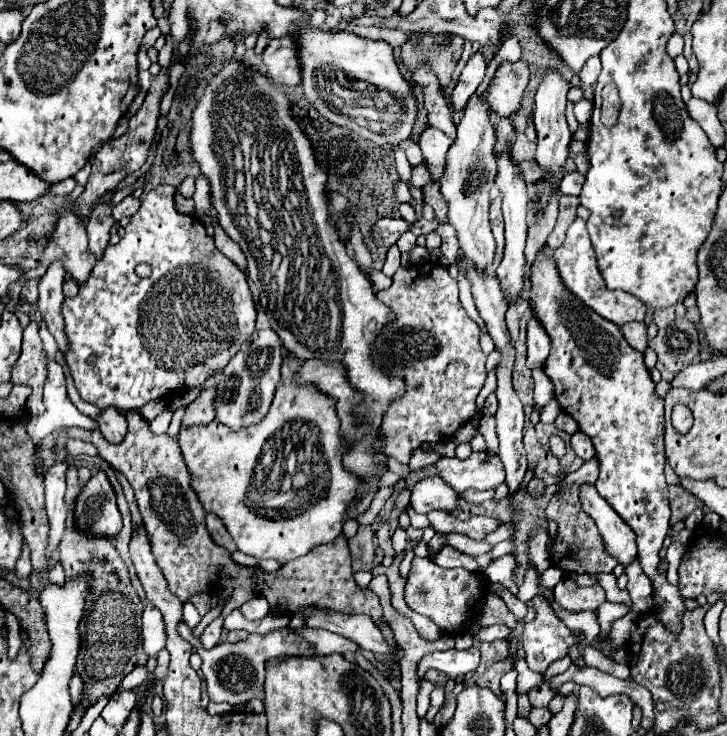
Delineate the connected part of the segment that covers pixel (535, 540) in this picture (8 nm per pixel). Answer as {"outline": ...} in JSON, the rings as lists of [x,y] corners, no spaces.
{"outline":[[[536,530],[532,534],[532,540],[530,540],[530,560],[538,566],[540,572],[548,570],[550,568],[550,558],[546,554],[546,542],[548,542],[548,532],[546,530]]]}

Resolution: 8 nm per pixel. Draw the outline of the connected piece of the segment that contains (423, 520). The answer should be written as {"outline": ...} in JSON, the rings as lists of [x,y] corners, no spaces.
{"outline":[[[408,504],[405,508],[405,511],[408,513],[410,517],[410,523],[413,527],[417,529],[425,529],[426,527],[430,527],[431,524],[426,515],[416,513],[410,504]]]}

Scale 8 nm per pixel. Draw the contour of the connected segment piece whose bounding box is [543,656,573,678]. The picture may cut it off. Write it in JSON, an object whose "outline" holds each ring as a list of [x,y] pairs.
{"outline":[[[569,656],[553,662],[543,673],[544,678],[552,678],[557,674],[565,672],[572,665],[572,663],[573,662]]]}

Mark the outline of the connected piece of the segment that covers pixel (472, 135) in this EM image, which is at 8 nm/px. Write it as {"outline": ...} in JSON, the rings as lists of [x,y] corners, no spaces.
{"outline":[[[474,94],[466,104],[462,120],[458,122],[458,140],[448,150],[446,170],[444,176],[438,180],[438,184],[442,196],[448,202],[448,222],[456,228],[460,250],[478,270],[484,272],[494,262],[494,250],[496,250],[496,240],[492,236],[488,220],[490,186],[494,184],[496,176],[494,144],[496,144],[496,134],[490,122],[488,102]]]}

